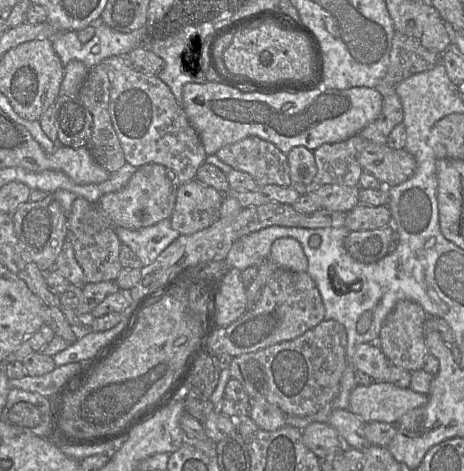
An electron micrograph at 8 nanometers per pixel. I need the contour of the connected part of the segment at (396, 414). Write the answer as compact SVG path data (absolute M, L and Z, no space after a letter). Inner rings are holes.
M377 381L369 385L357 384L350 393L348 410L365 423L395 424L409 411L425 406L428 400L428 395L410 388Z

